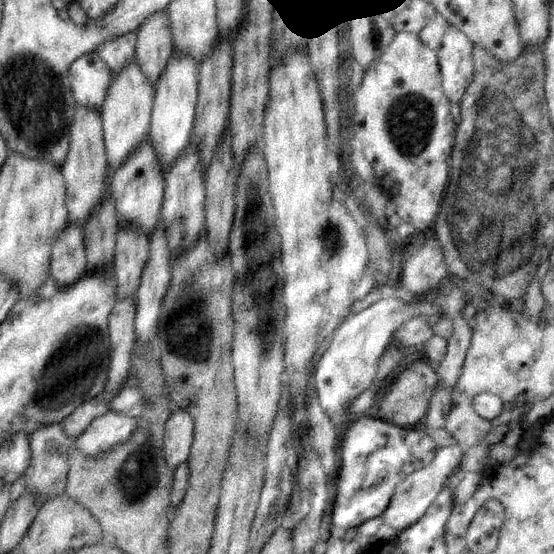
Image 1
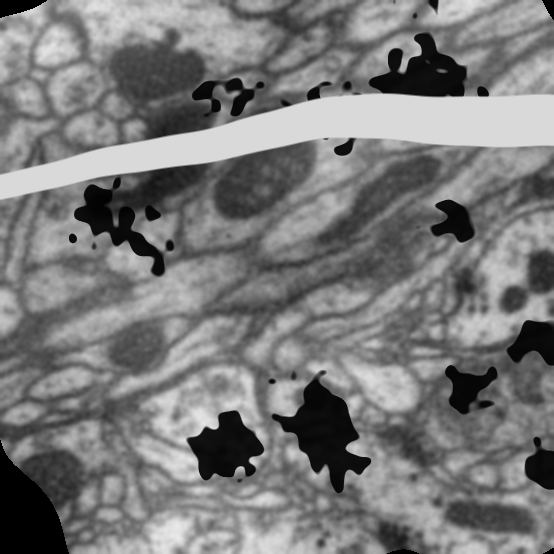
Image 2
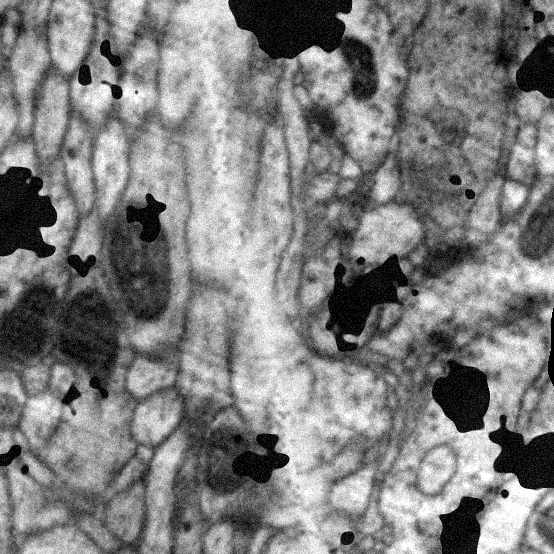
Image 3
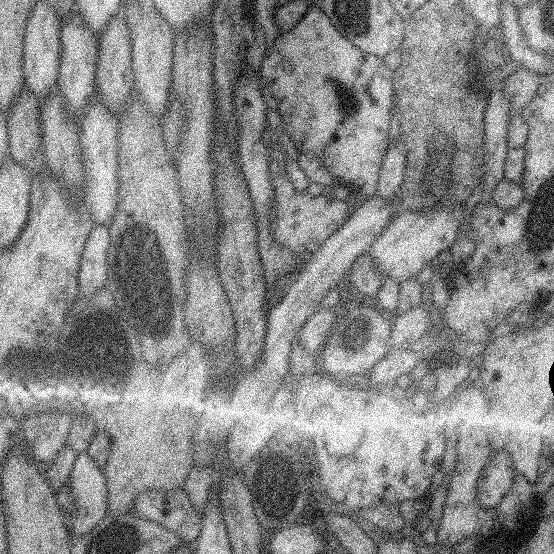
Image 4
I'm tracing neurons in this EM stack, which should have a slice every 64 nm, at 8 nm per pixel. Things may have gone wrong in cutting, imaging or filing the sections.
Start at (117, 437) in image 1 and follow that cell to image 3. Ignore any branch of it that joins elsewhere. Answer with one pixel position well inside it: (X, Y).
(41, 413)

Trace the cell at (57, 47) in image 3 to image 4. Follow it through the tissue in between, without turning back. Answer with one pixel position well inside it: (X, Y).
(41, 50)

